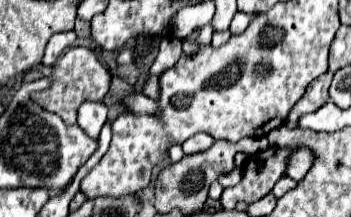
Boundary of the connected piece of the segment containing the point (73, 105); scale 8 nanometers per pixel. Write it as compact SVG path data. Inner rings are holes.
M72 47L52 71L52 85L44 91L34 91L32 99L56 115L60 115L68 125L76 123L76 109L84 101L102 101L110 89L110 73L100 65L96 55L86 47Z

